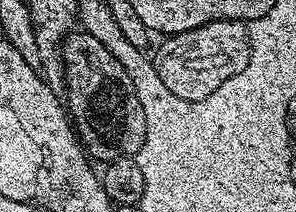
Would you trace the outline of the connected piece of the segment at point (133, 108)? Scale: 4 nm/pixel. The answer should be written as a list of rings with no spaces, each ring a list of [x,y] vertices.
[[[79,28],[63,41],[63,67],[65,109],[88,155],[99,164],[138,155],[141,144],[145,144],[145,112],[129,72],[121,68],[121,60],[97,36]]]

